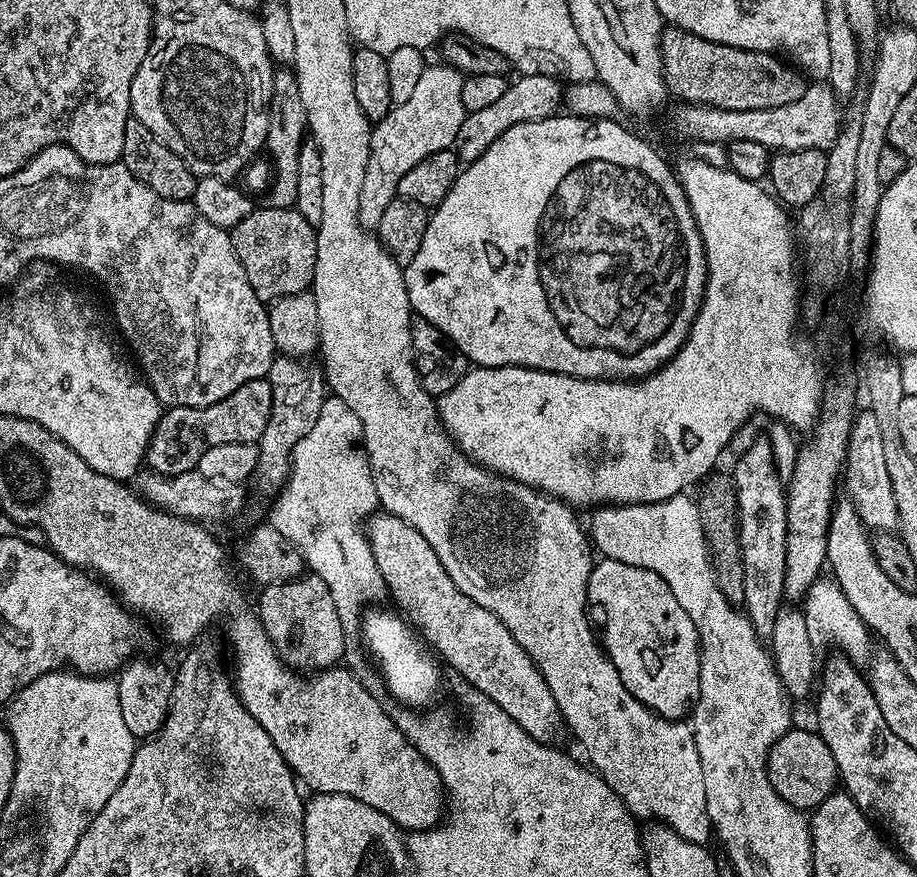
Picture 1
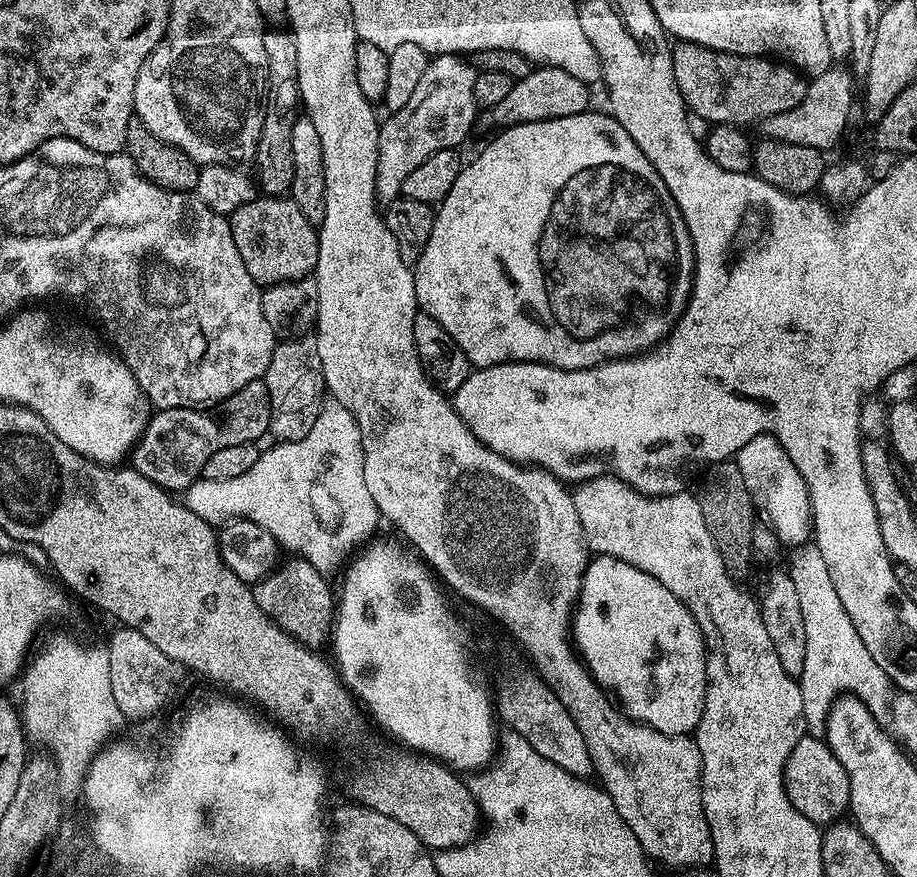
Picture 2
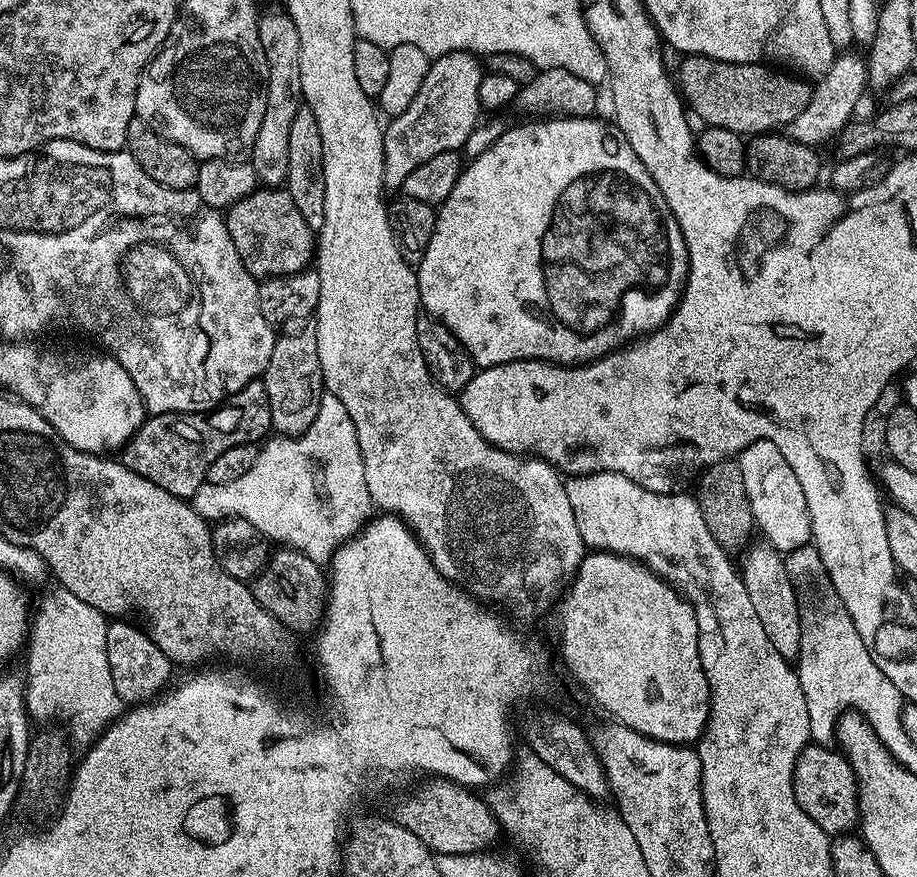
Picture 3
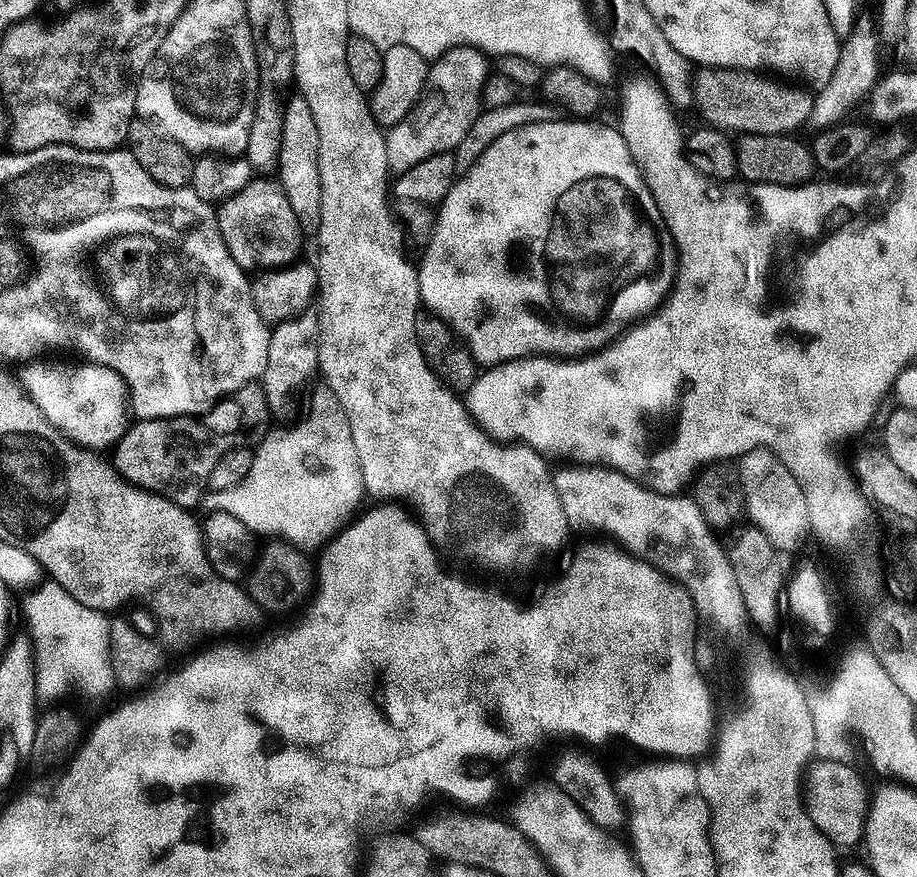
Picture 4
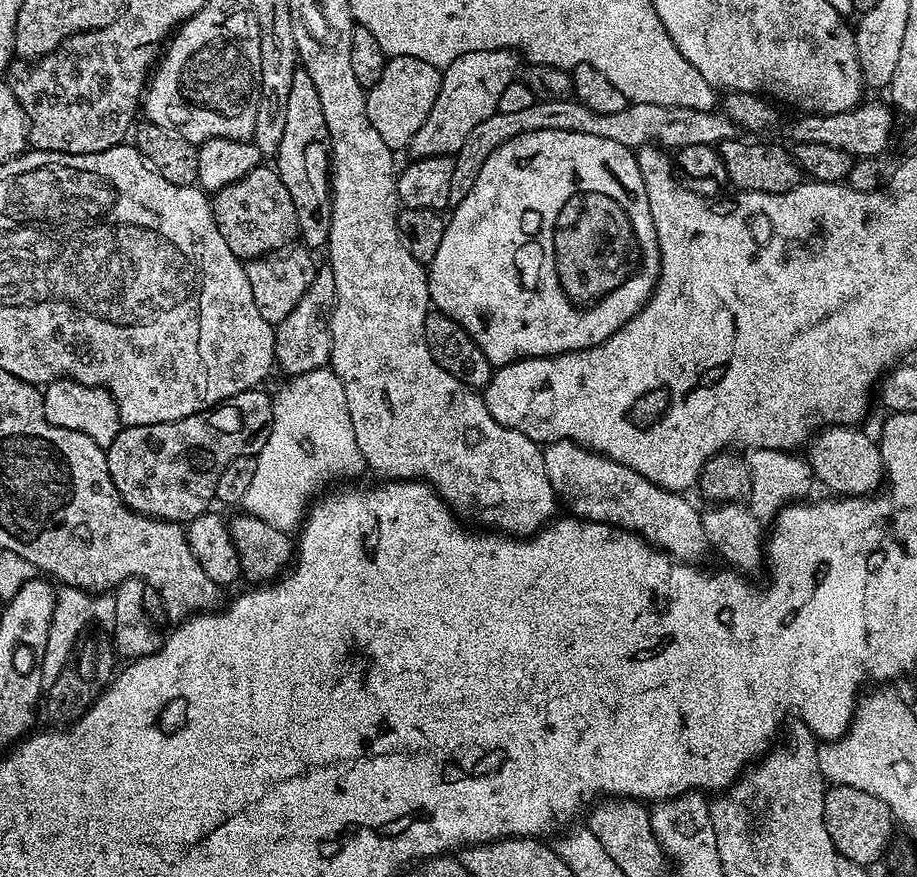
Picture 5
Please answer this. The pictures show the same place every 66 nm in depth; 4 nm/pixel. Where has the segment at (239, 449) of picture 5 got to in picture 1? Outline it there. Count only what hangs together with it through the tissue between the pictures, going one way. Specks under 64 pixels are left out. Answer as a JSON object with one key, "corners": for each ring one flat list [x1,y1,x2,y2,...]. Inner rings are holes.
{"corners":[[251,380,234,394,222,398,222,402,214,402,201,408,168,408,156,423,154,434,148,443,146,464,157,476,177,476,193,471,196,463,210,450,210,446,223,446,226,442,250,442,255,444,262,438,266,430,266,422,270,422,270,382]]}

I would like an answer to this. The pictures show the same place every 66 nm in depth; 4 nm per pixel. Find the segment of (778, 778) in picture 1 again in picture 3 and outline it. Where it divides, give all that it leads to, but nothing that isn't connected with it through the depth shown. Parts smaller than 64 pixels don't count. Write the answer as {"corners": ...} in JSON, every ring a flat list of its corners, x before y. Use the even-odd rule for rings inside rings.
{"corners":[[809,746,800,753,792,775,794,798,800,809,811,820,818,822,822,831,848,834,857,827,860,818,860,792,856,788,856,775,848,761,837,751,830,750,826,746]]}

